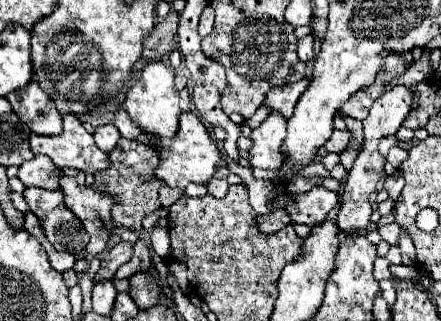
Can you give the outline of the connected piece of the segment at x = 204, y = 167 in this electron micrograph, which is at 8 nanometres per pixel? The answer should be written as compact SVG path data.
M193 112L181 114L179 130L173 138L165 138L165 140L153 138L153 136L149 136L149 138L153 142L153 148L157 148L157 152L161 156L161 164L157 166L155 174L157 174L157 178L161 178L171 188L185 190L189 182L209 184L209 180L215 176L217 168L223 162L223 154L221 154L217 142L211 138L209 130L203 126L203 122Z

